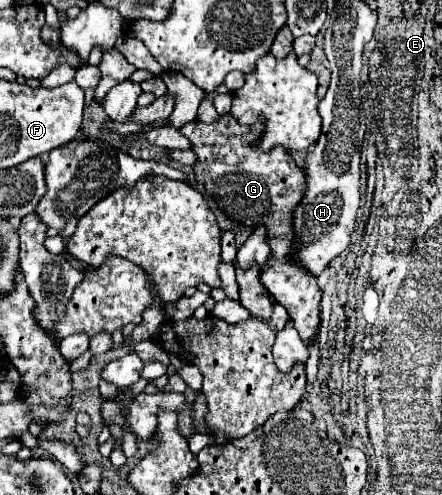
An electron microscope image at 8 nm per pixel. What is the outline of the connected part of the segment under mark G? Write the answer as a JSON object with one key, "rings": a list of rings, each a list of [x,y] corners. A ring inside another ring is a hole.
{"rings":[[[232,114],[220,116],[212,124],[188,122],[180,132],[192,142],[200,170],[194,170],[194,176],[204,184],[206,192],[214,198],[218,208],[234,222],[248,226],[252,230],[264,226],[270,244],[270,256],[260,272],[260,284],[266,292],[282,304],[290,320],[294,322],[300,338],[306,344],[318,336],[320,326],[320,300],[322,292],[316,284],[316,278],[304,270],[296,260],[292,260],[292,240],[294,240],[294,208],[302,202],[306,192],[306,174],[296,166],[292,154],[284,146],[274,146],[270,152],[260,150],[258,140],[264,132],[264,122],[258,120],[254,126],[240,124]]]}

